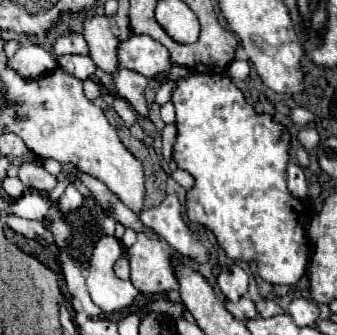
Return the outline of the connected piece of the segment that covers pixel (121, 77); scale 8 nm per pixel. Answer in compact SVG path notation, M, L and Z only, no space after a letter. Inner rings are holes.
M119 69L119 73L115 73L117 93L121 97L125 97L141 117L149 117L149 107L143 97L143 89L147 87L149 81L151 81L149 77L135 73L135 71L129 73L129 69Z

